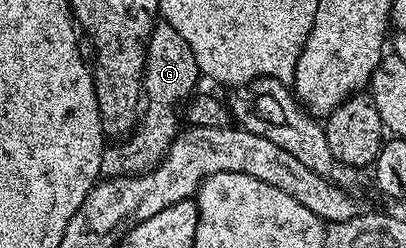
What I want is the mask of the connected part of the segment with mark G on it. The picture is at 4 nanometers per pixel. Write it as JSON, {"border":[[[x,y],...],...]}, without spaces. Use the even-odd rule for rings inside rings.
{"border":[[[163,21],[157,22],[156,28],[150,33],[146,49],[142,114],[131,134],[117,142],[120,143],[117,147],[105,146],[100,166],[101,176],[142,175],[155,169],[168,150],[168,144],[181,130],[182,115],[178,108],[192,99],[197,90],[196,82],[201,82],[201,79],[198,61],[194,61],[194,53],[190,53],[190,45],[182,41],[178,29]]]}

